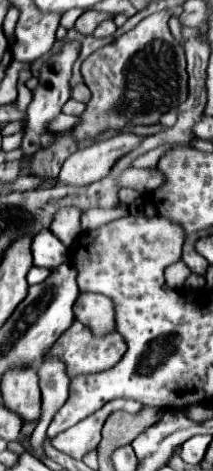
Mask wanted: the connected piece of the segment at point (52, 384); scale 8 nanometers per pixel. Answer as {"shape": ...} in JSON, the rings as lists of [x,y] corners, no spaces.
{"shape":[[[45,359],[39,365],[37,373],[39,373],[39,387],[41,387],[41,417],[37,427],[31,433],[31,445],[37,455],[45,455],[41,445],[47,437],[47,427],[49,421],[53,419],[53,413],[57,413],[57,409],[67,399],[69,379],[65,373],[65,363],[55,359]]]}

